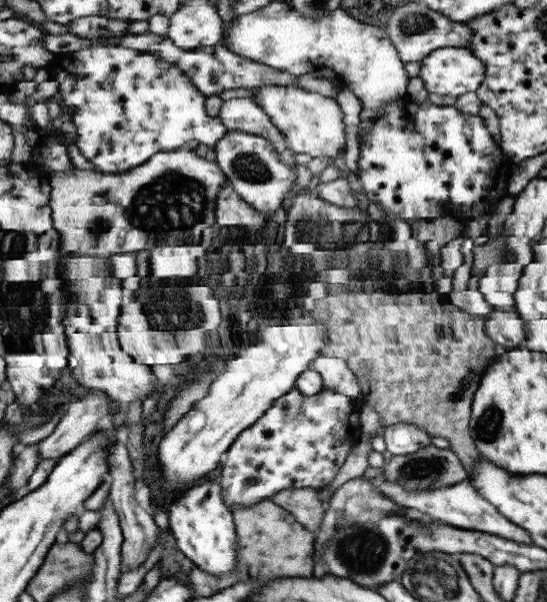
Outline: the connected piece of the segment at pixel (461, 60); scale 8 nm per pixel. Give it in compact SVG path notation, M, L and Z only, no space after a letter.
M445 47L422 60L420 77L431 94L461 97L477 93L486 77L486 66L470 48Z

